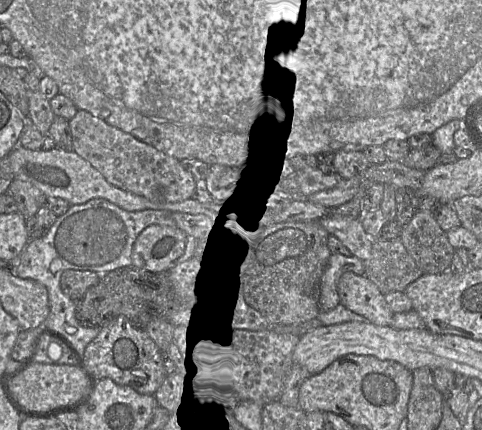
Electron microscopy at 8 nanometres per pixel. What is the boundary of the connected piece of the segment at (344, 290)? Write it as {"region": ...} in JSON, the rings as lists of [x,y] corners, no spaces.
{"region":[[[344,273],[338,282],[340,304],[377,326],[390,326],[394,313],[385,295],[365,275]]]}

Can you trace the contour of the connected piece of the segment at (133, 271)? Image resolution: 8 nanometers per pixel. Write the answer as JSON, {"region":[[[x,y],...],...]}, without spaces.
{"region":[[[130,265],[102,274],[98,283],[76,301],[76,319],[84,327],[101,328],[118,316],[125,316],[134,327],[145,330],[152,319],[171,321],[176,292],[168,271],[150,272]]]}

